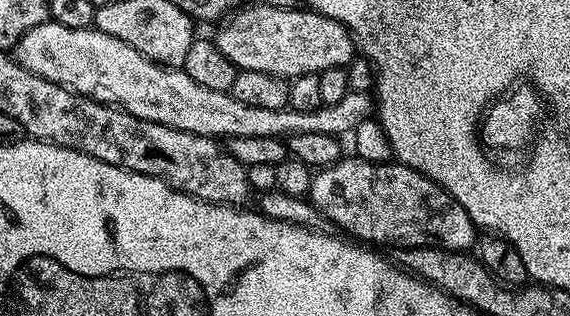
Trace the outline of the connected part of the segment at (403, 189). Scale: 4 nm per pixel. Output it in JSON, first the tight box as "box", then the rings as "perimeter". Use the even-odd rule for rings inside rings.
{"box":[309,156,477,252],"perimeter":[[[345,156],[332,166],[324,166],[312,177],[309,201],[327,217],[332,227],[340,226],[348,230],[343,232],[363,244],[386,248],[435,246],[438,250],[467,252],[477,242],[477,227],[469,212],[465,212],[465,208],[461,208],[461,204],[457,204],[457,200],[442,190],[433,179],[395,160],[378,163],[367,162],[358,156]]]}

